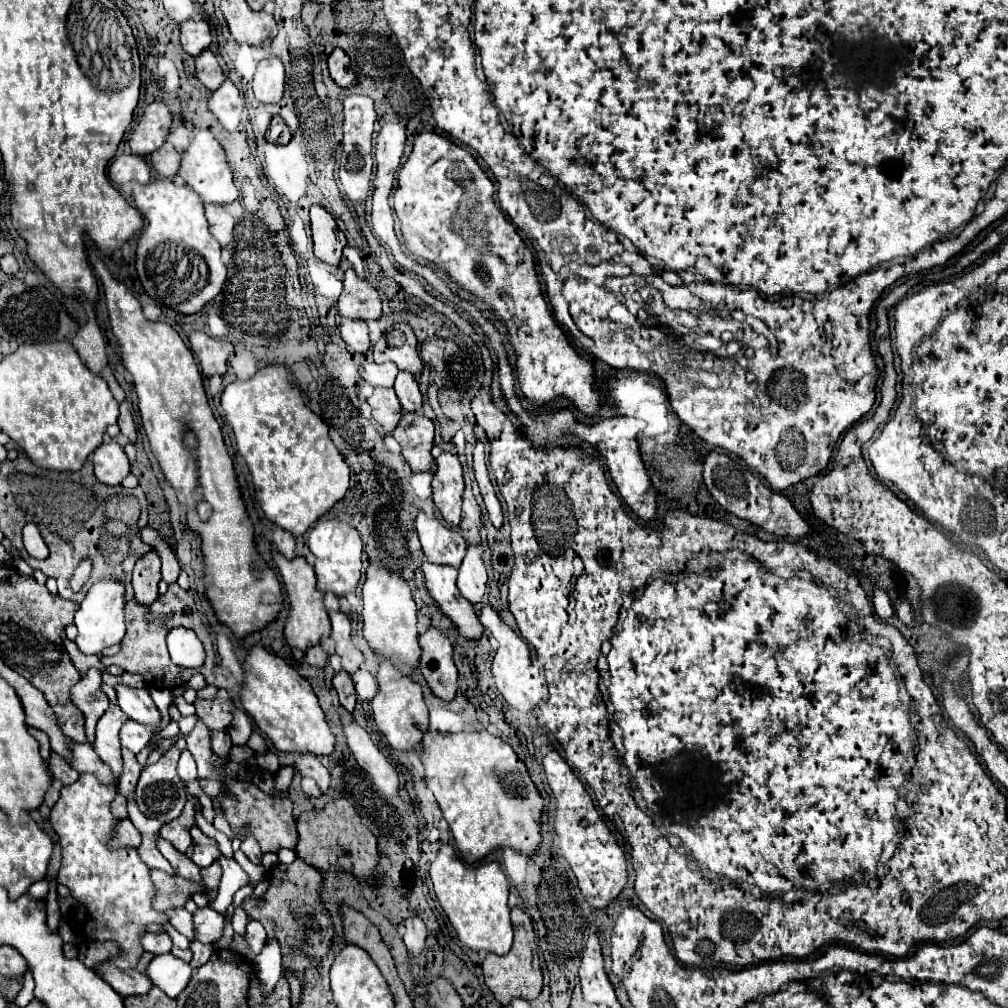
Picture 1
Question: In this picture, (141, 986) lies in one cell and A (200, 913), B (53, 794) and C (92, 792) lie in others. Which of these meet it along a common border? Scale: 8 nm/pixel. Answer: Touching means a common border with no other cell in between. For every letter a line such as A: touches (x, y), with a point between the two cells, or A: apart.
A: apart
B: apart
C: touches (119, 969)

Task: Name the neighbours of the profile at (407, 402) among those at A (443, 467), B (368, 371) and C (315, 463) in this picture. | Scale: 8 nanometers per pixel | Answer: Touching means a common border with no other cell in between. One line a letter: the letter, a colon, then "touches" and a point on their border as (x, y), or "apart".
A: apart
B: touches (395, 378)
C: apart

